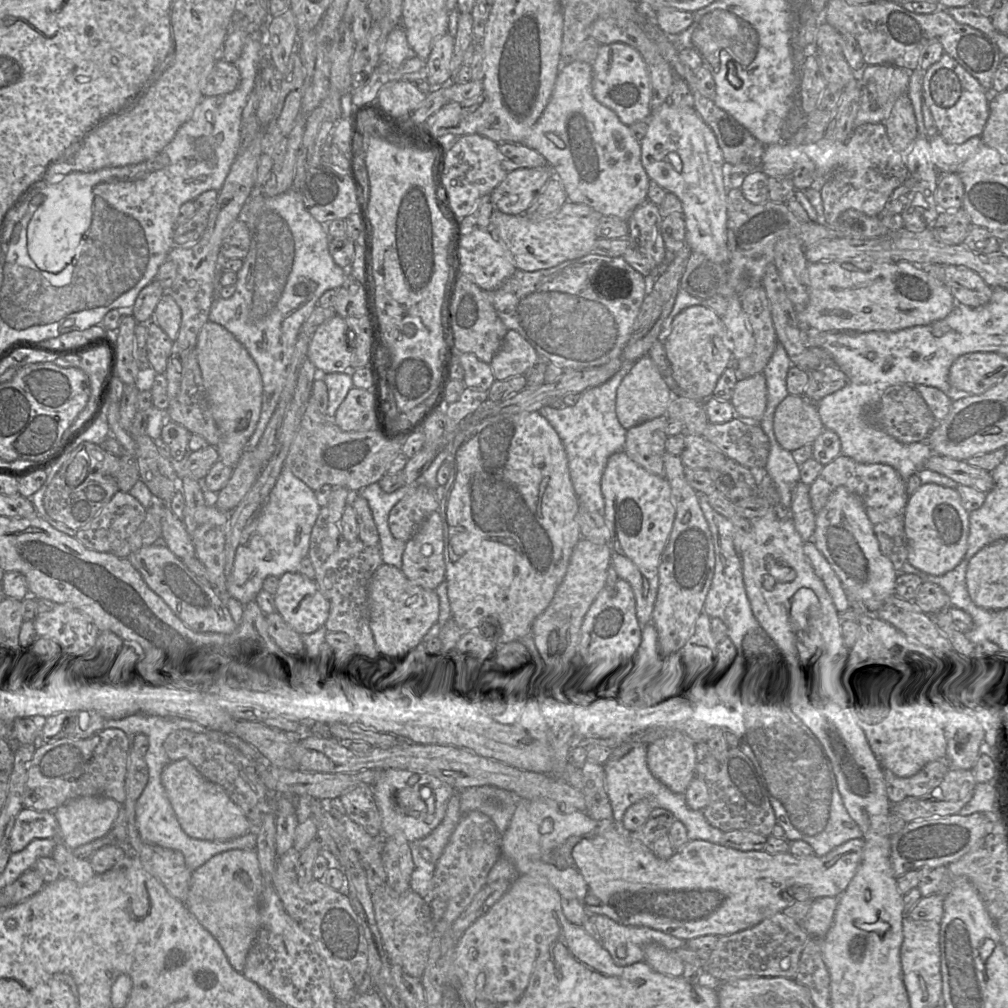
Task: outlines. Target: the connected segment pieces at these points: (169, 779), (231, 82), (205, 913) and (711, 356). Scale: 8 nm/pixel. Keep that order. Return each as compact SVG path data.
M187 759L170 760L163 771L162 784L182 829L189 836L201 840L225 841L244 836L253 830L253 823L248 820L242 809L229 797L227 792L218 784L206 779Z
M219 57L206 77L202 94L207 97L231 93L240 81L241 75L235 64Z
M230 850L217 854L192 873L185 904L198 922L217 940L230 965L239 973L244 971L248 954L258 935L258 915L264 889L259 859L254 850Z
M703 304L682 310L674 318L662 342L673 378L680 389L680 396L705 401L712 396L716 383L725 369L733 366L732 354L725 345L721 317Z

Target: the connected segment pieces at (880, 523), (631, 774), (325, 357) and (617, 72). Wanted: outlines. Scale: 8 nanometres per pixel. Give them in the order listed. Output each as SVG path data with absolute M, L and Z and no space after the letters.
M841 454L829 464L823 466L819 476L809 486L809 497L815 514L823 508L829 496L839 486L845 487L859 497L875 534L885 534L892 539L893 549L889 559L893 569L900 573L907 561L904 514L909 496L905 482L891 466L881 463L858 463Z
M637 743L623 757L617 760L608 760L604 764L605 785L613 810L614 822L620 822L627 811L635 803L647 799L653 807L669 810L677 821L683 823L687 829L689 840L706 840L721 844L724 832L713 827L706 820L702 810L691 809L685 800L684 794L677 794L669 790L651 773L647 764L647 745Z
M339 315L322 323L308 345L308 359L319 373L351 371L353 355L354 334Z
M621 42L600 45L592 64L592 94L627 126L648 119L652 112L650 77L641 54L630 45Z

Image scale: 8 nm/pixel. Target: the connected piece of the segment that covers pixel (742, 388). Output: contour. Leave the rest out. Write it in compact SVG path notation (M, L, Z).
M758 373L743 380L738 380L729 402L733 405L735 417L746 422L759 423L767 403L767 387L764 375Z

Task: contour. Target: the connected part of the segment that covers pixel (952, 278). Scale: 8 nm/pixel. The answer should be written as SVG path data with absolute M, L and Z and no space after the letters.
M942 265L944 285L956 304L978 308L989 302L991 288L976 272L964 266Z

